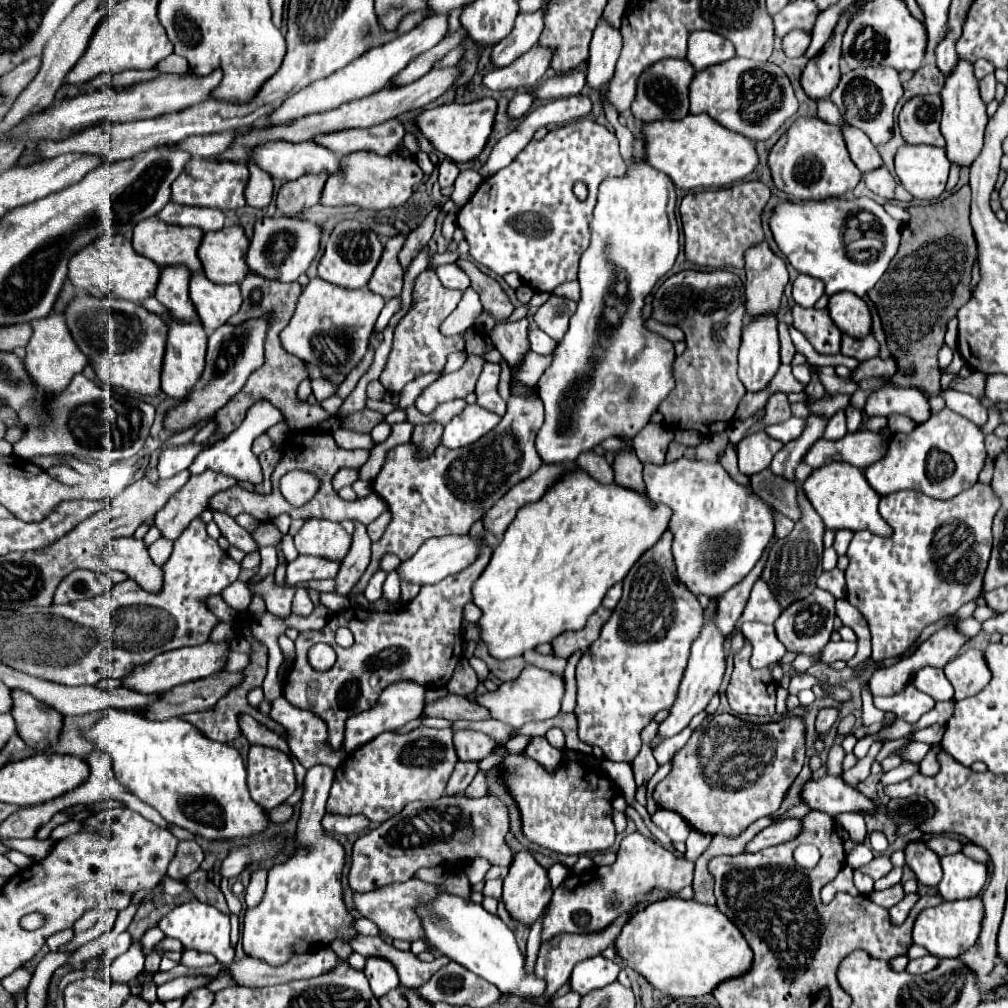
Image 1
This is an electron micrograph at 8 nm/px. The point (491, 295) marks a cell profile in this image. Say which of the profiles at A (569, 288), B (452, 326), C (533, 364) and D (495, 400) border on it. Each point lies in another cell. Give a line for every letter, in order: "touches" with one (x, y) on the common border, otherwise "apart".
A: apart
B: touches (478, 297)
C: apart
D: apart

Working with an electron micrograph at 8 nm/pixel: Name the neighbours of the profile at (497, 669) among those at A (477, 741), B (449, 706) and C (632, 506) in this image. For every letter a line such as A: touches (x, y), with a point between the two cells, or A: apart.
A: apart
B: apart
C: touches (495, 657)

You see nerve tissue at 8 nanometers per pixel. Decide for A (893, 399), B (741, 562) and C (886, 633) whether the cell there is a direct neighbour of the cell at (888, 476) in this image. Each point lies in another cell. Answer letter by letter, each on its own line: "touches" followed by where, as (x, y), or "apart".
A: touches (925, 419)
B: apart
C: touches (929, 495)

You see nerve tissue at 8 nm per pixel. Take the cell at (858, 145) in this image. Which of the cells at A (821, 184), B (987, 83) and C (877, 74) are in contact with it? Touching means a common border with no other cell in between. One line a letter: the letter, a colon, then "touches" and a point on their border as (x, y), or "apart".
A: touches (849, 153)
B: apart
C: touches (864, 133)

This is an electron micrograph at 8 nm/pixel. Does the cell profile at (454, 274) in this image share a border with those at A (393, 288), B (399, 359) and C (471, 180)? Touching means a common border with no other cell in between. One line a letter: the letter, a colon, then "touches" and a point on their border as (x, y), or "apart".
A: apart
B: touches (443, 285)
C: apart

